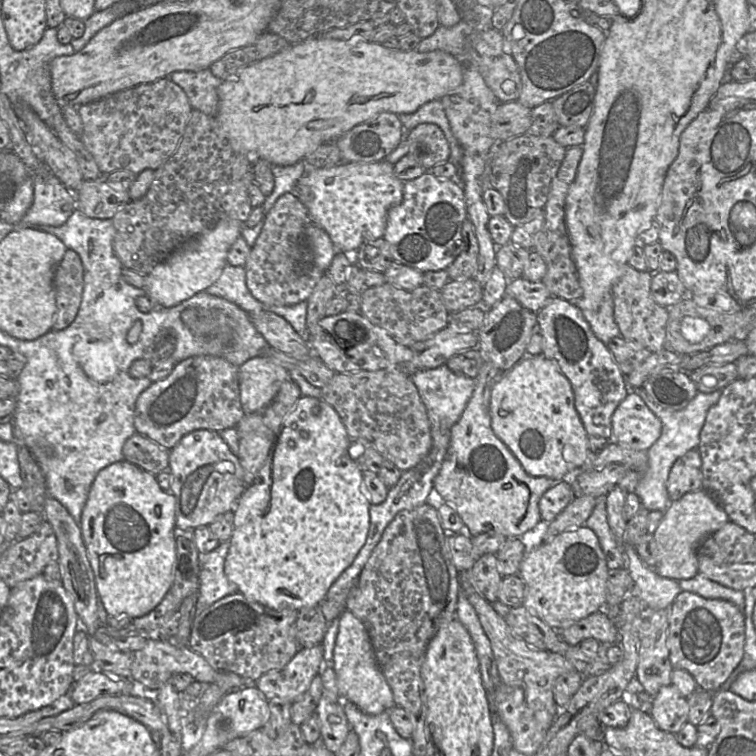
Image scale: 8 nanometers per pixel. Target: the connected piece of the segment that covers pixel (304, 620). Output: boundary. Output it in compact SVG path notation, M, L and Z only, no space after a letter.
M320 606L302 608L297 611L295 628L300 647L308 648L321 644L330 623L326 621Z

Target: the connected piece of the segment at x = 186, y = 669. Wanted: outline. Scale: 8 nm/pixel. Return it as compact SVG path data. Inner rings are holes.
M147 639L144 646L134 652L134 660L131 666L132 680L137 681L149 689L160 689L176 673L187 673L195 681L203 683L215 683L216 673L226 671L216 671L198 653L188 646L171 644L167 640Z

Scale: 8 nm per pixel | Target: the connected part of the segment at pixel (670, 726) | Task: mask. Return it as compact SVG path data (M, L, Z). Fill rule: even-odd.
M670 684L652 697L648 712L661 730L676 734L688 721L688 701Z

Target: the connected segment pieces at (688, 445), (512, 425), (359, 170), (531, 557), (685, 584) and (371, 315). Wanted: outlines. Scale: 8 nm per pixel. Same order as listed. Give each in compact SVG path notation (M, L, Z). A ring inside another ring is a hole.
M643 386L631 389L630 391L637 393L662 422L661 436L648 449L648 469L643 475L641 475L640 481L633 492L639 496L642 507L649 511L658 510L664 512L671 501L667 491L667 482L670 470L679 457L691 449L698 448L700 442L700 432L704 426L707 413L709 409L718 402L722 390L716 390L711 393L703 393L698 391L688 405L678 411L665 409L655 403Z
M544 355L526 356L504 374L492 387L490 400L491 427L531 476L557 481L571 478L585 467L590 456L589 438L575 408L571 382L554 360Z
M386 160L377 162L341 163L324 167L308 168L298 180L295 193L308 210L311 221L324 229L335 248L352 255L366 241L384 237L388 212L403 201L404 182L394 172L394 165Z
M586 525L533 545L526 552L518 574L525 583L523 605L558 632L596 611L607 609L606 558L597 535Z
M698 573L693 578L678 581L682 591L695 593L708 599L722 599L735 604L740 610L745 610L743 591L723 586Z
M386 282L381 286L365 288L361 296L361 313L403 345L412 346L425 341L449 324L450 312L443 303L440 291L425 285L405 290Z

